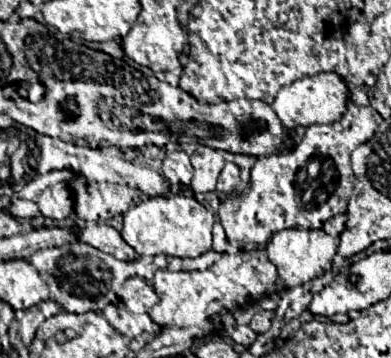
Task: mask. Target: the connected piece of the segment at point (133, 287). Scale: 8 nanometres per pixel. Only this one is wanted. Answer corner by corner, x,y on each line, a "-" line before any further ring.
129,278
117,292
119,300
125,304
125,308
133,314
143,314
149,312
153,304
159,302
159,296
153,288
151,282
145,278

